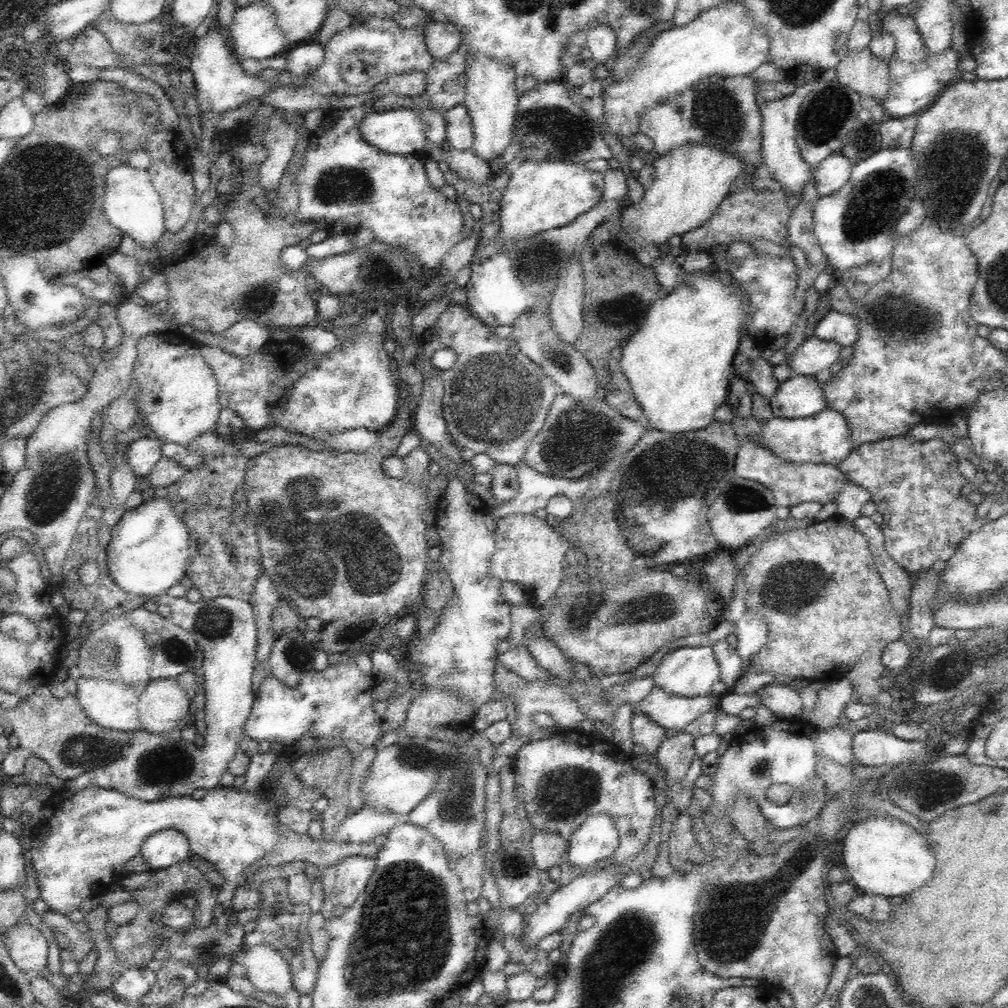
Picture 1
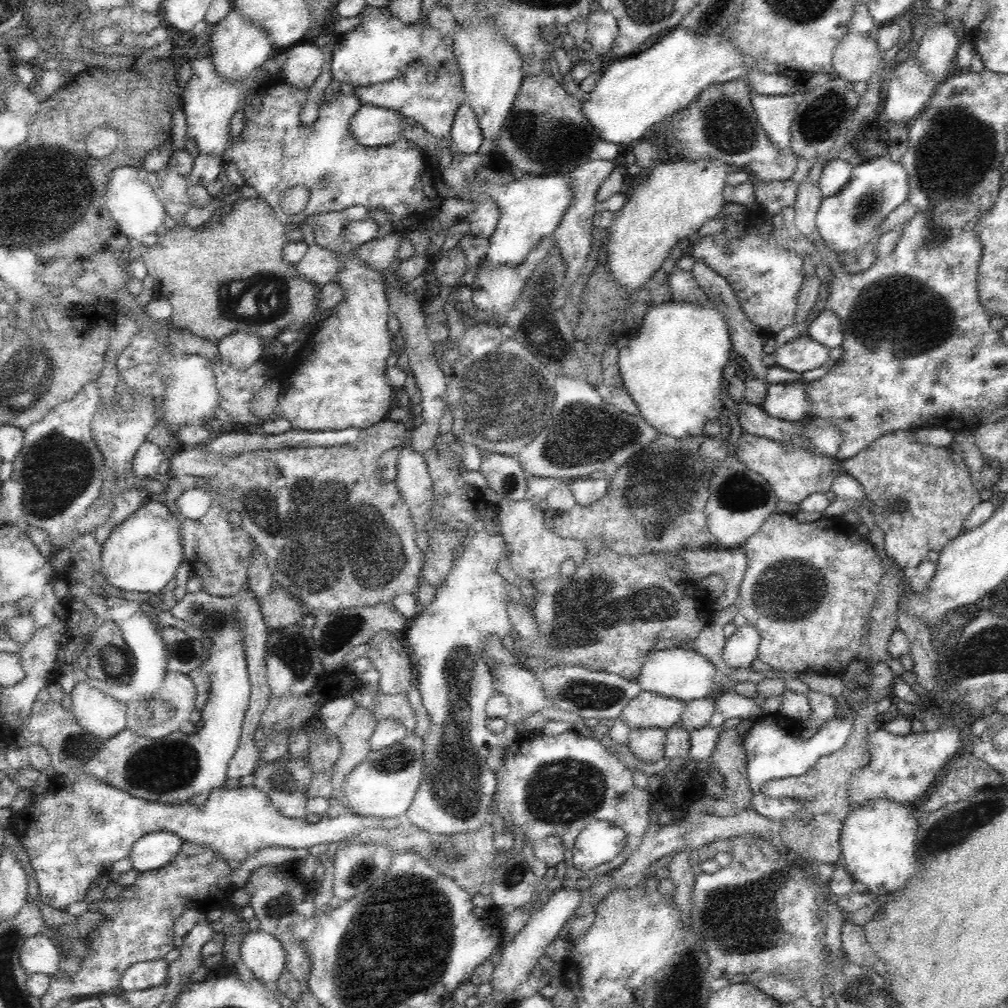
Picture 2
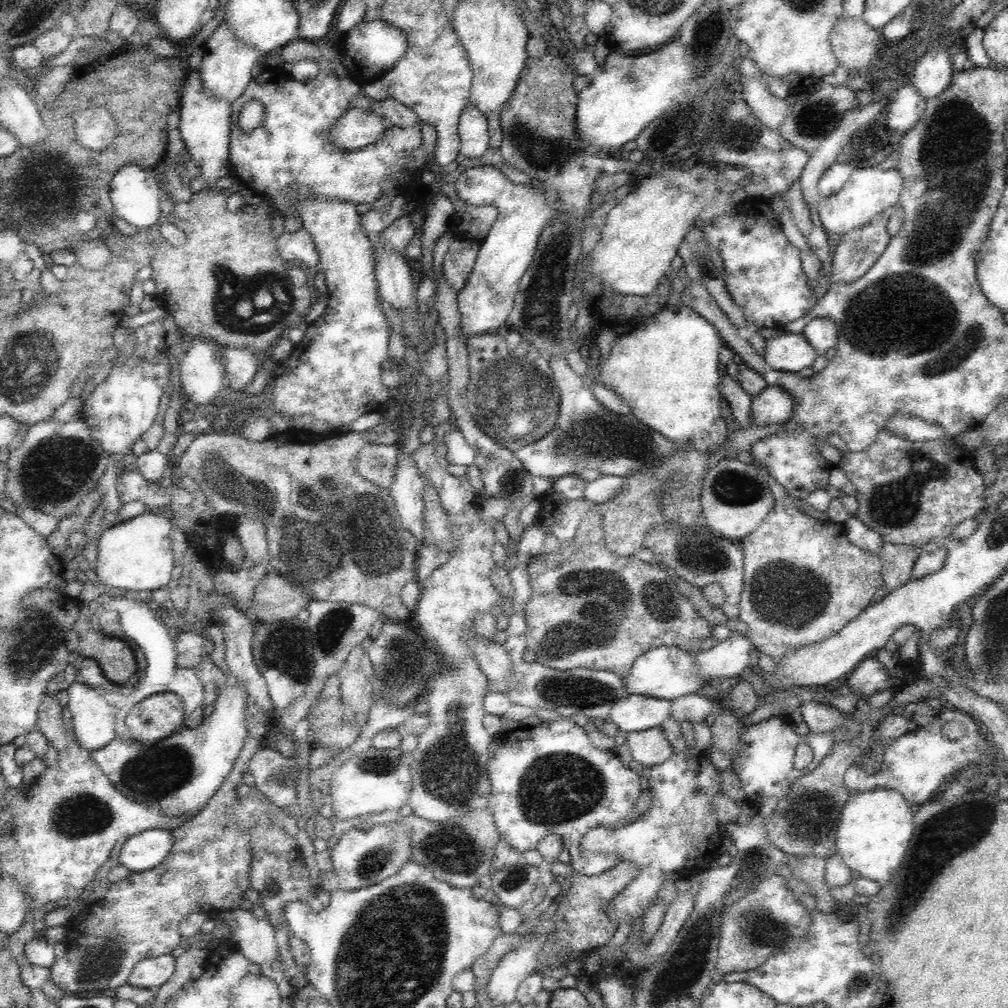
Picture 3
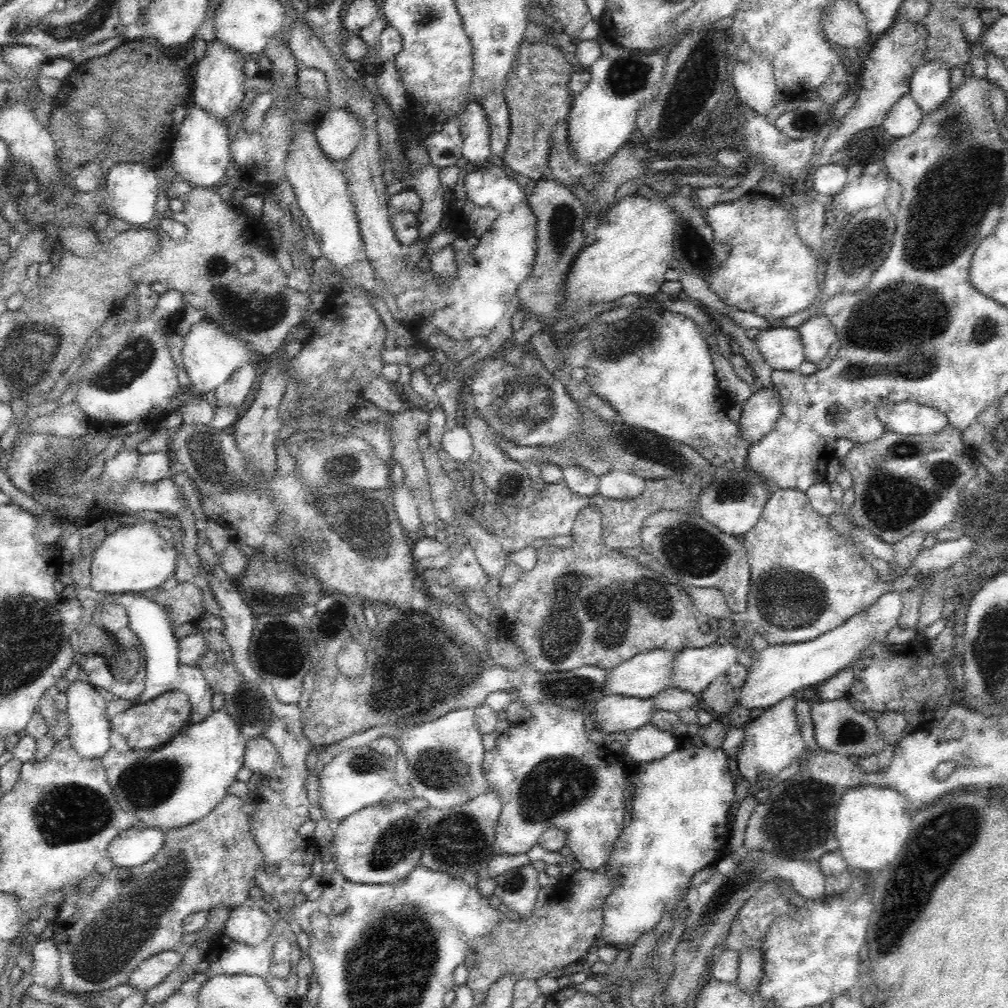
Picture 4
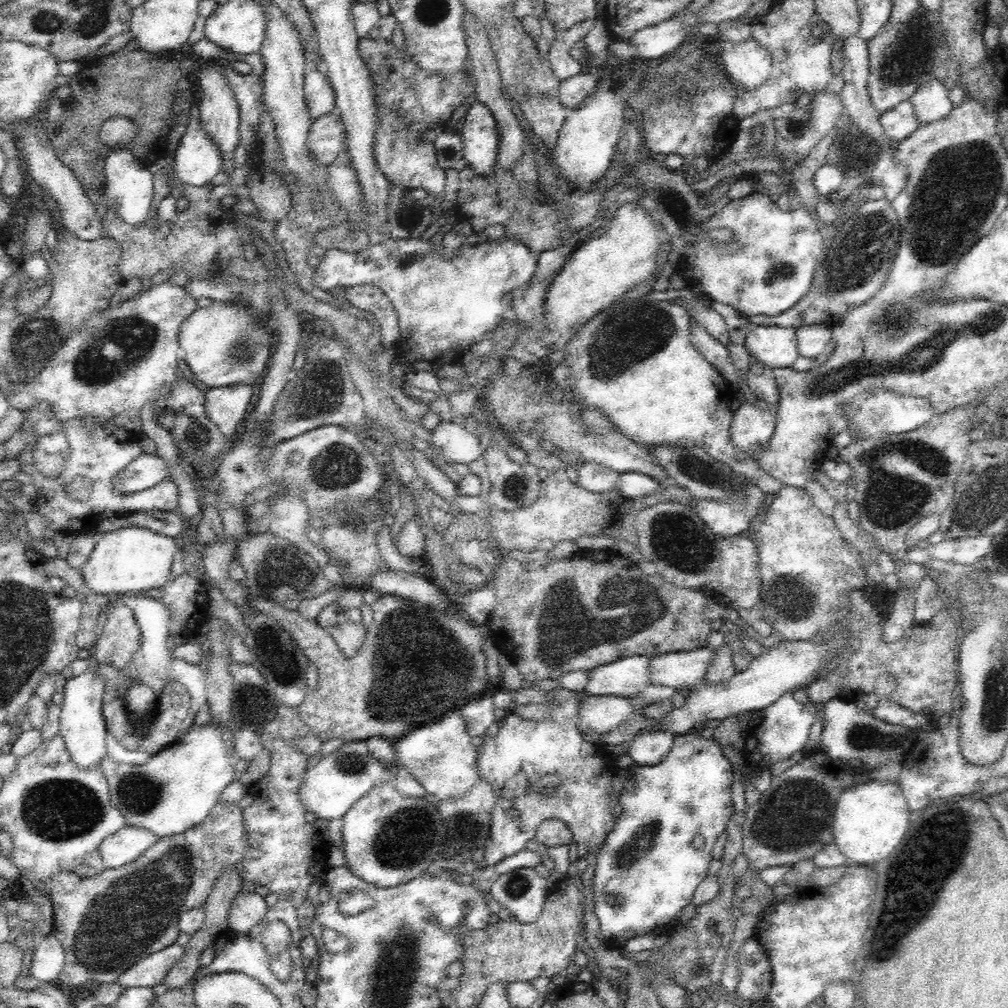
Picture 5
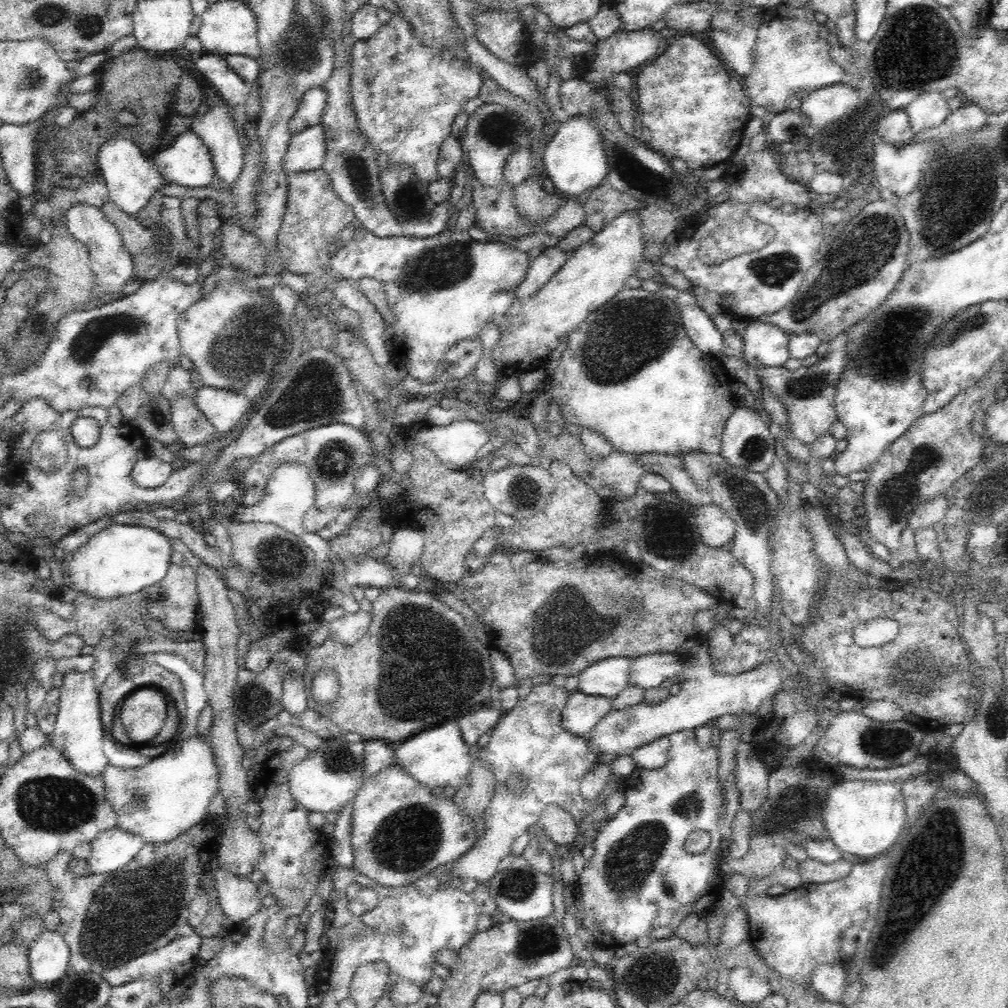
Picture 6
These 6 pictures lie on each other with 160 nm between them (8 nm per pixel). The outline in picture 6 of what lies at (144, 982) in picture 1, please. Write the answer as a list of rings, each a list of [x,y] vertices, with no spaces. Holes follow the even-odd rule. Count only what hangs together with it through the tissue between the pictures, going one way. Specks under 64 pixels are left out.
[[[198,931],[190,936],[178,935],[170,944],[144,953],[124,964],[108,968],[101,976],[110,986],[120,986],[141,977],[158,977],[165,971],[174,970],[177,964],[192,962],[199,953],[202,937]]]

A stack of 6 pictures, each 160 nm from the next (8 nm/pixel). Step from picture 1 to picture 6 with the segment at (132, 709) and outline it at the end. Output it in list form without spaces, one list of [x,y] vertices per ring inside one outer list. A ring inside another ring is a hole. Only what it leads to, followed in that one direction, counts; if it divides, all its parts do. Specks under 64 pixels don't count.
[[[70,669],[63,674],[59,690],[59,710],[54,731],[48,736],[50,743],[78,773],[86,774],[87,777],[102,775],[110,764],[102,747],[105,731],[101,722],[99,690],[94,682],[94,673],[91,670],[78,672],[77,669]]]

